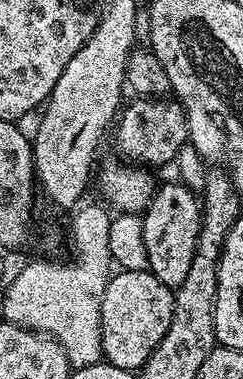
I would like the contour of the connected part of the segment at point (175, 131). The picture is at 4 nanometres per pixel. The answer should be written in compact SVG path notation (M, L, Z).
M134 97L121 108L116 119L118 132L114 135L114 143L131 160L145 165L147 168L162 167L173 164L176 153L188 141L186 130L186 113L182 110L182 104L170 97Z

